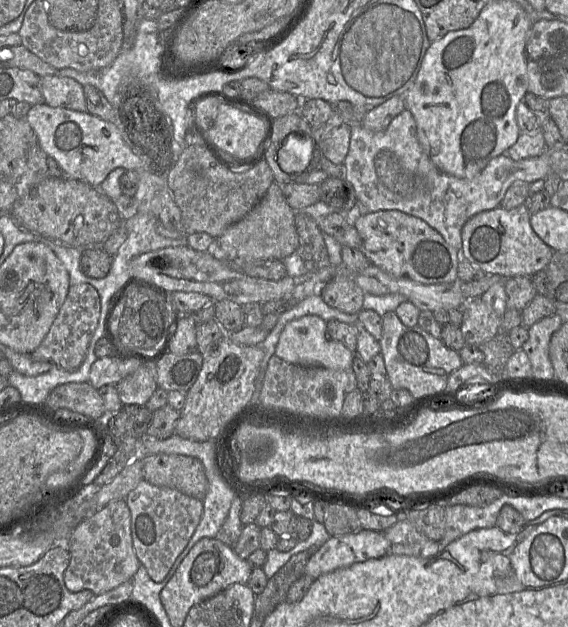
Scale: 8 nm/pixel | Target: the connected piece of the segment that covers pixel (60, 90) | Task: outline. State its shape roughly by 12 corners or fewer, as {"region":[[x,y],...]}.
{"region":[[40,77],[44,103],[87,112],[83,85]]}

